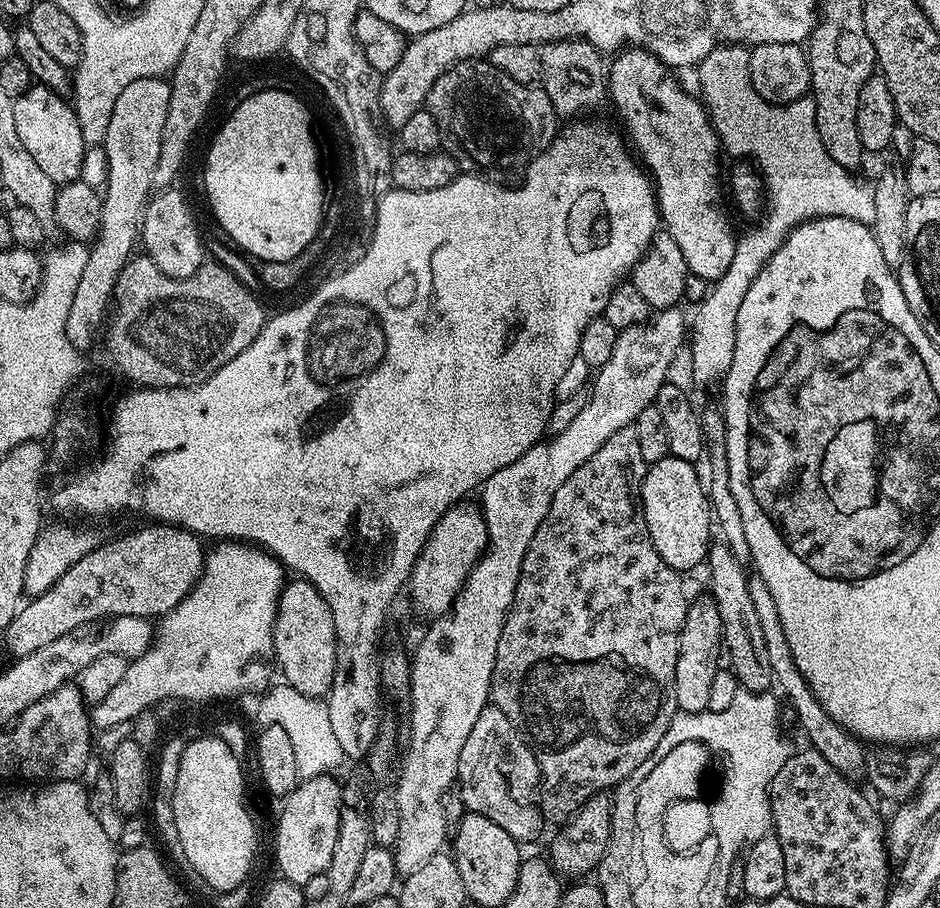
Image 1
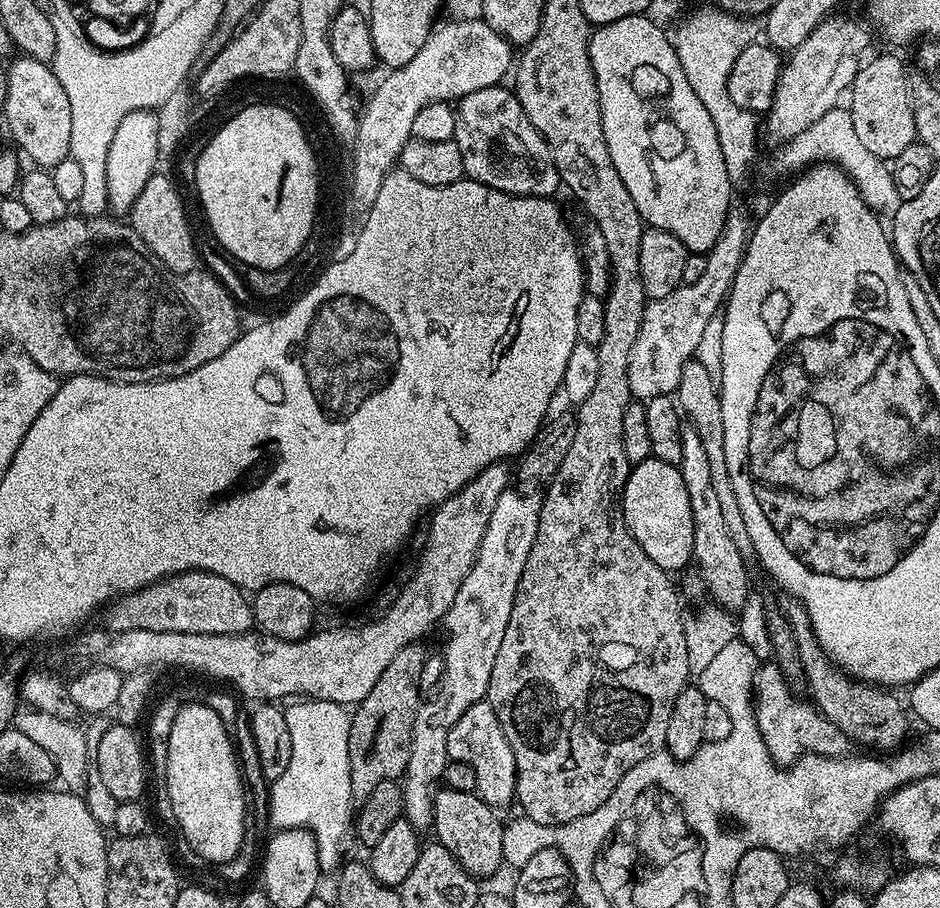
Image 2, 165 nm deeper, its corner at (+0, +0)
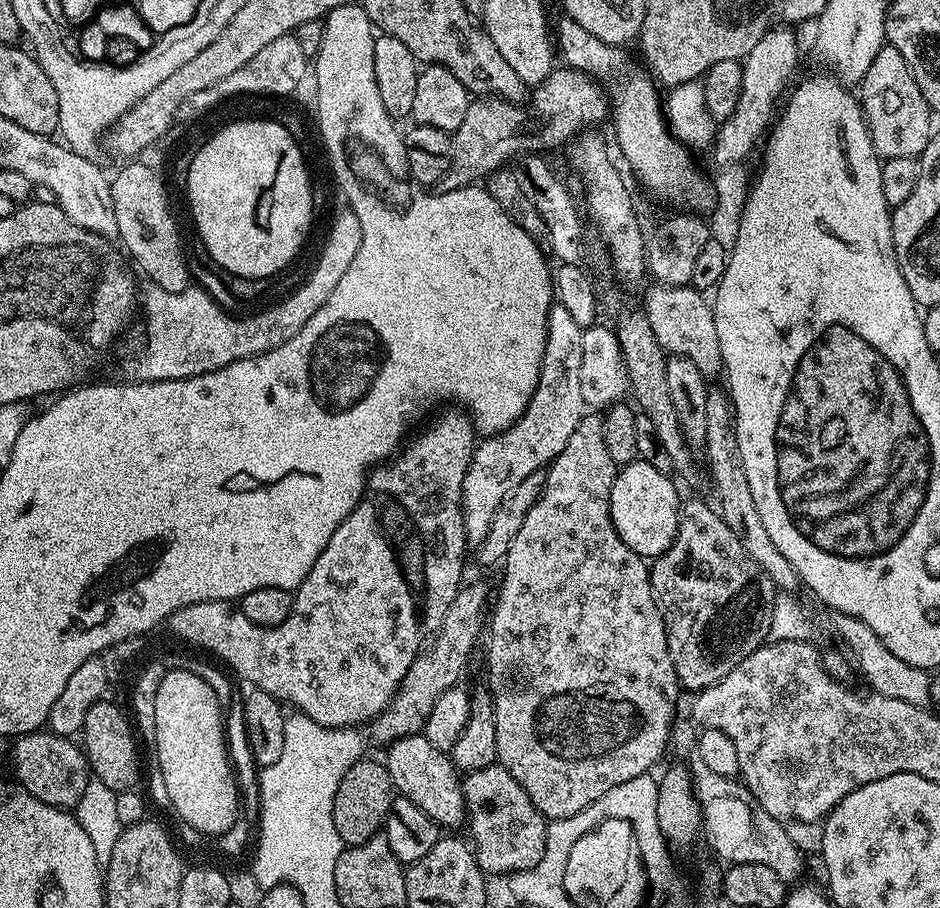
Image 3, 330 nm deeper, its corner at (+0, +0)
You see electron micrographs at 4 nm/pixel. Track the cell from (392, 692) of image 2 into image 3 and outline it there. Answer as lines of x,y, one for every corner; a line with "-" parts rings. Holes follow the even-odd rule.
472,584
469,588
468,585
461,587
454,602
450,602
450,610
446,610
442,626
417,656
410,670
406,670
406,678
402,678
392,701
370,722
372,736
381,746
423,733
426,718
430,718
430,710
434,710
434,702
438,702
438,698
447,688
455,688
461,683
460,675
468,664
468,655
476,644
476,638
482,634
480,615
484,612
484,603
487,600
489,603
490,592
488,596
487,586

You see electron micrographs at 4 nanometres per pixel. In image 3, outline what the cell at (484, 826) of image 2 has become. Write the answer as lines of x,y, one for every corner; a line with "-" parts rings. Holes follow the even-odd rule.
422,734
395,740
393,744
387,745
386,752
386,767
392,779
392,787
399,795
414,802
414,806
426,810
426,814
430,814
430,818
434,818
434,822
445,829
456,830
452,828
459,824
461,827
465,823
462,780
449,753
438,750
438,746
432,745

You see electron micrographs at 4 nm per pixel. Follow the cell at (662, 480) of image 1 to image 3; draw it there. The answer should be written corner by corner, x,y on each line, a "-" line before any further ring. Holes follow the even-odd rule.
644,458
623,465
617,471
616,481
610,490
612,521
622,542
626,542
630,550
642,557
655,558
662,555
676,537
682,496
676,493
672,478
669,473
654,470
652,463

